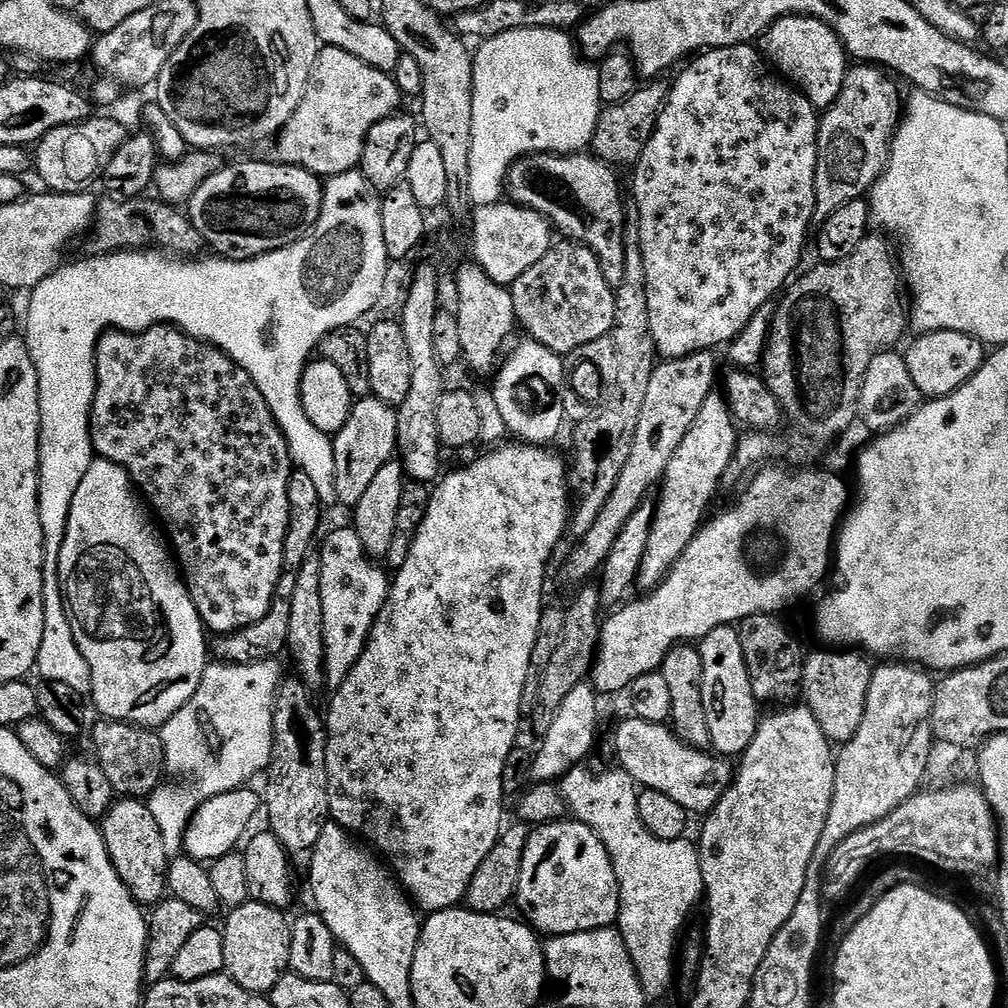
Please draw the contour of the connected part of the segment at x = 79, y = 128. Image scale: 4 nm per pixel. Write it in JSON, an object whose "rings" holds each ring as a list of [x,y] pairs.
{"rings":[[[96,116],[93,120],[80,120],[77,124],[65,122],[54,130],[50,130],[35,145],[34,172],[40,175],[45,189],[52,192],[83,192],[89,187],[88,180],[99,177],[104,168],[118,154],[124,141],[130,135],[116,120],[108,116]]]}

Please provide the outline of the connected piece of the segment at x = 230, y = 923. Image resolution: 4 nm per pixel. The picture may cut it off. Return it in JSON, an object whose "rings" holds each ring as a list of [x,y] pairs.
{"rings":[[[249,899],[248,903],[231,909],[227,915],[224,924],[222,923],[224,933],[222,947],[226,953],[224,972],[234,982],[238,982],[238,986],[242,986],[242,990],[261,994],[272,993],[274,986],[278,986],[278,982],[289,971],[290,934],[292,933],[289,917],[284,917],[285,913],[281,909],[271,908],[254,899]]]}

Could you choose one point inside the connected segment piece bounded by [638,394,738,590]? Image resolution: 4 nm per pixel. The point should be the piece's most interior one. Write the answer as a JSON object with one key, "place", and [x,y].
{"place":[691,480]}

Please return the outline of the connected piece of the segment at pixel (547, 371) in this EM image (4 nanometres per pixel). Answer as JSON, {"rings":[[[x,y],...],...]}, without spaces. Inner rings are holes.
{"rings":[[[524,338],[524,341],[512,353],[510,352],[503,357],[491,381],[493,382],[491,403],[496,404],[498,410],[502,410],[502,422],[506,422],[509,433],[517,441],[537,446],[549,445],[549,441],[559,434],[560,427],[564,424],[565,361],[560,354],[531,338]],[[531,380],[544,387],[544,412],[527,412],[523,402],[520,401],[520,387],[530,383]]]}

